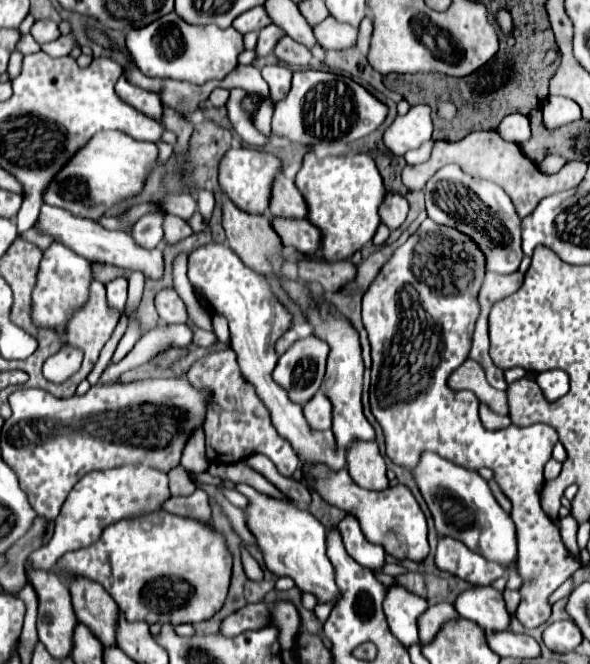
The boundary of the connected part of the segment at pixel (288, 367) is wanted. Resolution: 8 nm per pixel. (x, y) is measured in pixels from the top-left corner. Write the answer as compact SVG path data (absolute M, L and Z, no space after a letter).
M315 335L295 341L277 361L273 379L287 389L295 403L305 405L321 387L329 345Z

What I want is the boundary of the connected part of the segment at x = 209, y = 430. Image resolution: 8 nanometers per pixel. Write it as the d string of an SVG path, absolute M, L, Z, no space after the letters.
M233 349L217 351L203 357L191 367L187 377L195 387L211 389L211 399L209 399L207 419L205 419L207 457L211 463L237 463L243 459L243 455L261 453L261 455L267 455L277 465L283 477L293 477L293 473L299 467L297 453L293 451L289 441L283 441L277 429L273 429L269 409L265 409L253 385L245 381Z

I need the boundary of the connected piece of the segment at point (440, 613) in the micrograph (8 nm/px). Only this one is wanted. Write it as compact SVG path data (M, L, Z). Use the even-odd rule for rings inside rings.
M439 603L439 605L431 605L419 619L419 637L421 637L421 643L427 645L435 639L435 635L441 631L441 627L447 623L447 621L457 621L459 619L459 613L455 611L453 605L449 603Z

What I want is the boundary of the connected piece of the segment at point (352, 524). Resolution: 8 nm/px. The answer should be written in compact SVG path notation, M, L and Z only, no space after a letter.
M347 515L339 525L337 525L341 537L343 537L343 545L347 549L347 553L363 567L371 569L371 571L381 571L385 567L385 549L381 545L375 545L371 541L365 539L359 521L353 515Z

